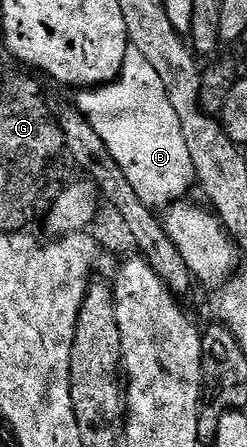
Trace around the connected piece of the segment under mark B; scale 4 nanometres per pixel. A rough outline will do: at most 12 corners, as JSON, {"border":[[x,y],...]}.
{"border":[[130,49],[74,107],[144,203],[196,183],[178,113]]}

